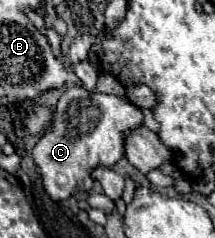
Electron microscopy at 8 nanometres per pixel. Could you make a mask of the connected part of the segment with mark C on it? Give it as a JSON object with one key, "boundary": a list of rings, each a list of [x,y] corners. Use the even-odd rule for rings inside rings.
{"boundary":[[[71,86],[55,106],[53,126],[33,148],[33,160],[39,166],[43,188],[51,200],[67,200],[71,194],[93,188],[91,170],[95,166],[113,166],[125,156],[127,132],[143,126],[143,112],[127,98],[115,94],[95,94]]]}

